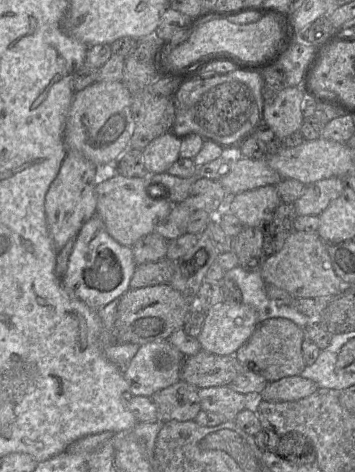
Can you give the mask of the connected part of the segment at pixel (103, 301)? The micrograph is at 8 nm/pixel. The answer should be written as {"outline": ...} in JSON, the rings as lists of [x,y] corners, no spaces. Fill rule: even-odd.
{"outline":[[[94,214],[76,236],[67,270],[62,277],[62,285],[72,297],[99,311],[130,289],[130,280],[136,265],[132,248],[113,239],[101,218]]]}

